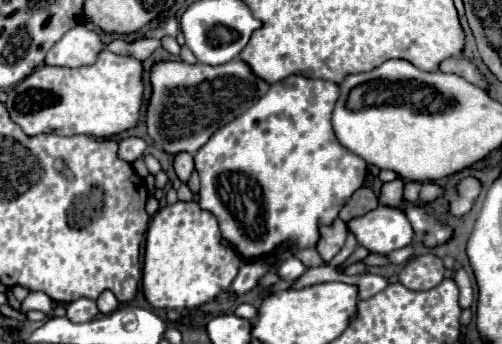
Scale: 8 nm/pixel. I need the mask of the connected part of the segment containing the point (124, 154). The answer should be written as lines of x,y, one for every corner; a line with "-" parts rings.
124,138
118,144
118,158
132,164
140,156
144,156
144,150
146,150
146,142
142,138

